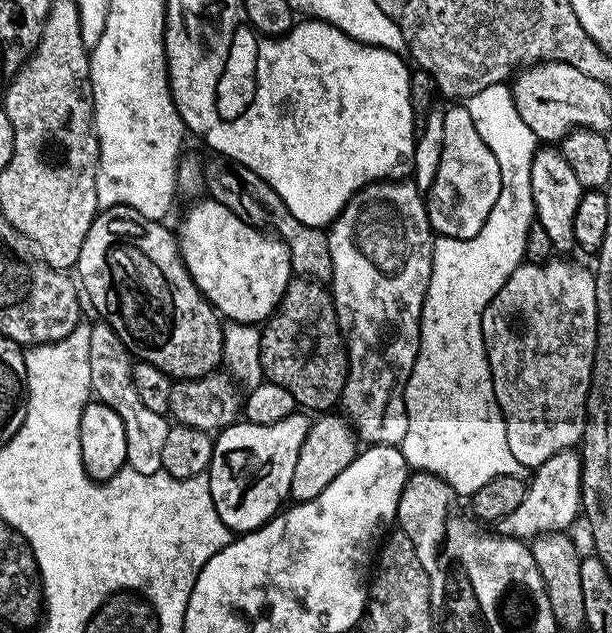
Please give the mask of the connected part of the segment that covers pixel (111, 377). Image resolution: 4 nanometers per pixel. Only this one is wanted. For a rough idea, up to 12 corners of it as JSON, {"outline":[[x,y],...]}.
{"outline":[[91,324],[92,396],[123,419],[128,468],[162,472],[170,422],[135,391],[129,350]]}

